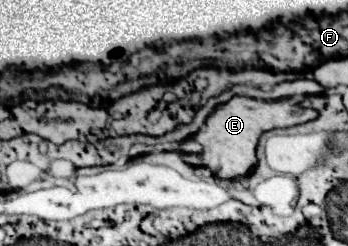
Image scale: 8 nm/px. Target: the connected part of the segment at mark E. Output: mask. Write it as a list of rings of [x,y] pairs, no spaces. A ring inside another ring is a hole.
[[[233,96],[229,102],[219,104],[213,108],[213,112],[207,116],[205,126],[191,136],[195,142],[203,146],[201,160],[207,162],[207,168],[219,176],[219,178],[237,178],[249,174],[249,170],[255,164],[255,146],[265,130],[273,128],[287,128],[295,124],[303,124],[317,118],[317,112],[311,108],[301,108],[297,104],[281,102],[281,100],[257,100],[247,96]]]

